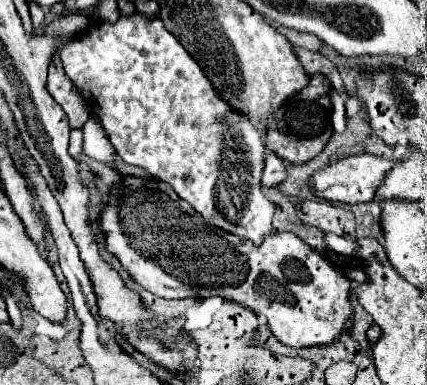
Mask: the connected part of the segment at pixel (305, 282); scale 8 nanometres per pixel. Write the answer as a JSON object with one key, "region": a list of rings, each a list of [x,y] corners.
{"region":[[[123,176],[121,182],[113,184],[111,192],[109,192],[109,202],[101,214],[101,220],[99,220],[103,232],[105,232],[105,246],[109,252],[113,252],[121,264],[129,270],[131,278],[141,284],[143,288],[147,288],[149,292],[153,292],[155,296],[161,296],[161,298],[171,298],[171,300],[179,300],[179,298],[205,298],[205,296],[221,296],[221,298],[227,298],[227,300],[235,300],[239,304],[243,304],[245,308],[249,308],[251,312],[255,314],[263,314],[265,318],[269,318],[269,330],[271,334],[285,346],[291,346],[291,348],[311,348],[311,346],[329,346],[335,342],[335,338],[343,332],[349,332],[349,324],[353,324],[353,306],[351,306],[351,300],[349,300],[349,290],[351,290],[351,282],[349,278],[343,274],[343,270],[335,268],[327,258],[323,258],[317,250],[309,248],[301,238],[297,238],[295,234],[291,232],[279,232],[279,234],[269,234],[265,236],[263,244],[261,246],[255,246],[251,244],[249,240],[239,240],[239,236],[231,236],[229,232],[219,232],[219,230],[213,230],[211,226],[207,226],[203,222],[203,216],[199,216],[191,204],[187,204],[185,200],[179,200],[179,196],[175,194],[175,190],[169,186],[169,184],[163,184],[163,182],[155,182],[155,180],[147,180],[143,184],[141,178],[135,178],[135,176]]]}

